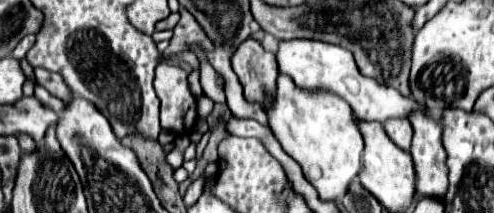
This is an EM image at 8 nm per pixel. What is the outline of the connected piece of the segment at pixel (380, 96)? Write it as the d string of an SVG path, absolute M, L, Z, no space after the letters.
M315 39L281 41L279 49L277 49L277 63L279 63L279 71L287 73L299 87L327 89L327 91L333 91L339 97L343 97L352 107L358 119L379 121L383 124L385 119L407 117L409 111L417 109L415 99L403 97L399 91L385 87L371 77L361 75L351 51L347 51L339 45L333 45L333 43L323 43L323 41L315 41Z

